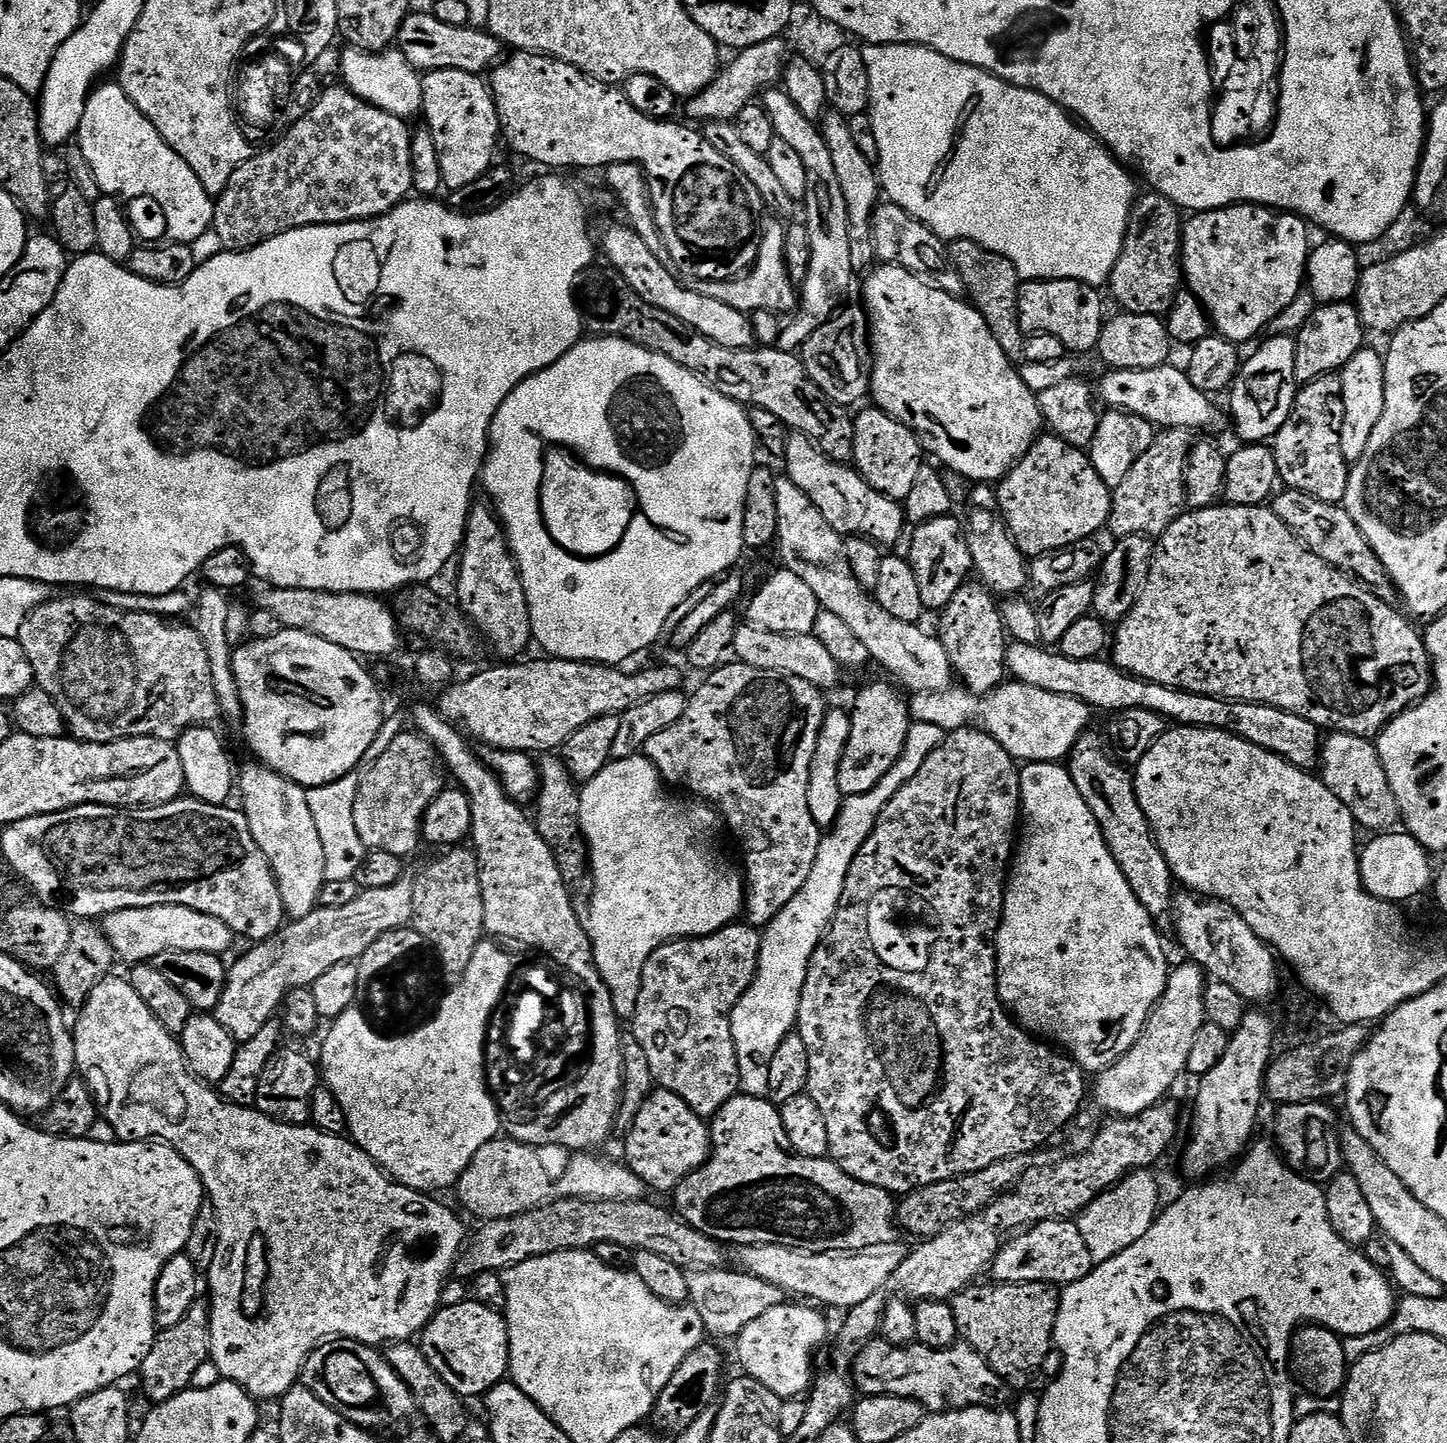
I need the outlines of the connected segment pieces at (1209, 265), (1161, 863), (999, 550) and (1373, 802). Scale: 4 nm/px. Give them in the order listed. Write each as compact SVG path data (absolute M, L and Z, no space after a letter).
M1231 204L1228 208L1189 215L1183 221L1180 237L1182 280L1187 291L1193 292L1202 302L1213 329L1219 335L1237 346L1244 346L1263 328L1267 329L1272 320L1290 306L1290 302L1294 302L1306 284L1310 251L1308 231L1309 225L1291 212L1276 211L1258 204Z
M1089 730L1078 738L1066 760L1068 773L1070 778L1074 778L1074 786L1078 786L1078 794L1082 794L1086 806L1090 806L1090 814L1094 814L1098 822L1102 838L1114 862L1118 862L1118 870L1122 870L1130 890L1134 890L1134 898L1138 898L1140 905L1153 918L1160 918L1167 912L1169 915L1174 908L1172 871L1138 802L1133 773L1111 751L1106 750L1105 737L1101 733L1100 736L1095 730Z
M977 483L969 494L966 512L966 531L975 575L997 598L1012 598L1022 593L1020 591L1023 588L1027 589L1030 584L1030 568L1026 563L1026 557L1018 550L1004 517L1000 515L996 488L992 484Z
M1332 732L1329 737L1329 740L1327 737L1323 741L1318 765L1324 785L1343 802L1346 810L1350 810L1361 829L1369 828L1372 834L1395 829L1400 820L1400 807L1394 798L1394 790L1390 790L1386 770L1382 770L1375 743L1371 739L1345 732Z

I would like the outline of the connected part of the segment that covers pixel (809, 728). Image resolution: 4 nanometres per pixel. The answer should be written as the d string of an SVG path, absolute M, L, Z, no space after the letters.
M728 662L723 666L707 673L706 680L708 684L704 684L696 693L691 693L688 696L688 705L686 706L686 714L682 714L682 718L678 718L678 722L674 722L674 726L666 726L666 730L658 730L658 734L654 734L654 738L650 738L650 742L646 742L643 750L643 755L647 756L648 761L655 766L660 772L660 778L664 781L665 785L672 786L672 784L681 784L685 788L685 793L691 794L693 797L699 798L711 805L713 805L718 813L719 819L728 823L728 828L734 835L740 839L740 848L744 851L744 868L742 867L742 876L746 881L744 889L744 906L743 911L746 913L747 923L751 924L757 930L767 928L768 923L774 918L778 918L778 914L782 914L782 906L786 906L786 902L790 902L790 898L794 898L794 894L798 894L798 890L802 890L802 885L805 884L806 878L810 878L810 870L814 866L814 858L818 858L818 846L822 839L822 830L814 822L813 816L810 815L810 806L806 806L806 786L810 782L810 758L814 758L814 746L818 742L818 730L824 721L824 713L826 711L826 703L824 704L825 693L821 689L810 686L810 682L802 682L802 678L790 678L782 674L774 674L770 670L758 670L754 666L746 666L739 662Z

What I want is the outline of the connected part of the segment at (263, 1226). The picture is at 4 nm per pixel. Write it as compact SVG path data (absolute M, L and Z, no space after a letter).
M109 974L102 982L98 982L98 986L94 986L94 990L90 994L90 998L85 1002L84 1007L79 1009L78 1015L80 1016L74 1020L74 1039L76 1041L76 1072L82 1077L85 1084L92 1092L92 1099L96 1102L99 1115L106 1122L111 1124L114 1128L114 1134L117 1141L120 1142L159 1142L161 1144L170 1145L175 1152L180 1154L193 1170L199 1174L200 1181L204 1183L204 1191L207 1199L210 1201L211 1211L218 1214L218 1226L220 1227L220 1233L218 1234L218 1254L214 1254L214 1262L210 1266L210 1270L206 1273L206 1280L208 1280L208 1288L212 1291L210 1295L210 1311L208 1314L208 1321L210 1322L210 1346L208 1347L211 1360L218 1366L221 1377L223 1379L234 1382L238 1386L242 1386L252 1397L257 1401L263 1402L263 1400L273 1400L273 1402L279 1401L283 1398L288 1391L297 1387L298 1381L301 1379L304 1363L306 1358L311 1352L318 1347L319 1344L323 1344L326 1340L342 1339L342 1340L357 1340L360 1344L370 1344L373 1346L391 1346L393 1344L403 1344L411 1341L413 1338L419 1337L423 1332L424 1327L431 1322L432 1317L436 1315L438 1309L441 1307L441 1296L443 1294L443 1288L450 1280L456 1267L456 1259L460 1257L460 1253L464 1251L466 1247L466 1235L464 1236L464 1224L447 1208L444 1204L439 1204L439 1199L433 1198L431 1195L416 1192L412 1188L407 1188L401 1184L396 1183L392 1177L387 1176L386 1173L375 1164L374 1161L369 1158L363 1152L357 1144L352 1143L351 1139L341 1138L338 1136L331 1136L325 1132L318 1131L317 1128L311 1126L301 1126L299 1124L286 1124L281 1123L278 1120L273 1120L269 1116L265 1116L263 1113L257 1111L255 1107L239 1108L237 1104L229 1104L223 1096L217 1094L209 1085L199 1081L192 1075L188 1064L184 1060L184 1052L180 1049L179 1039L175 1036L171 1036L167 1030L162 1026L162 1022L158 1022L158 1018L154 1018L154 1014L150 1014L150 1009L146 1007L146 1002L142 1002L142 998L138 998L137 992L134 991L134 986L123 975L116 976L117 974Z

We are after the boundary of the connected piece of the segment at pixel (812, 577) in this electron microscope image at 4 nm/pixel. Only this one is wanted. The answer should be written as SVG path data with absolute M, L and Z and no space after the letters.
M786 478L777 479L776 493L776 538L780 556L784 559L783 567L798 574L798 578L802 578L802 582L814 590L814 598L818 598L821 609L842 618L842 622L846 622L850 631L860 639L862 646L866 646L869 657L877 660L901 689L909 688L909 693L919 694L953 687L952 663L940 639L935 635L927 636L920 624L898 622L898 618L882 610L879 602L869 595L858 578L854 578L850 562L846 562L845 537L834 531L822 514L818 514L818 506L814 506L814 502L810 502L810 498L806 498L806 494L794 486L794 482Z

